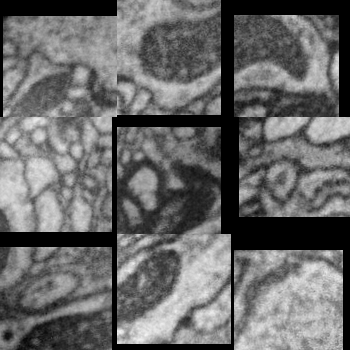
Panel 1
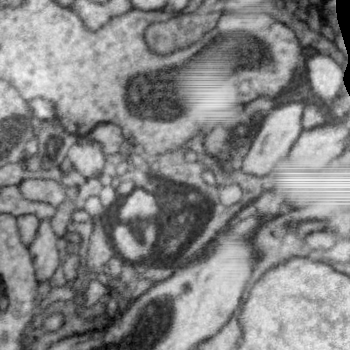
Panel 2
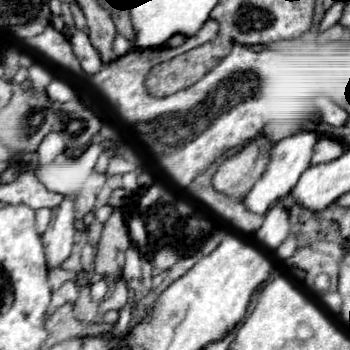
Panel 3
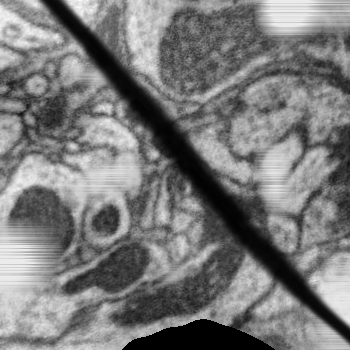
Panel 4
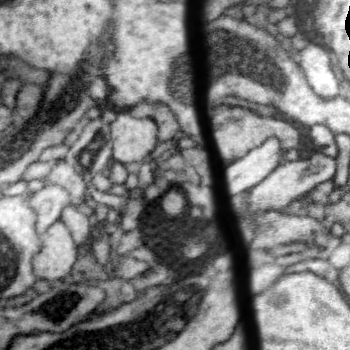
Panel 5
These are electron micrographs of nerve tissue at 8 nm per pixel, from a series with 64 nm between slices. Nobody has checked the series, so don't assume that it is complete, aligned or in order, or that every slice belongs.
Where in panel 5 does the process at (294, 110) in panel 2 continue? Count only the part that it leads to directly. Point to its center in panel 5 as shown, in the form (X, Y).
(241, 176)

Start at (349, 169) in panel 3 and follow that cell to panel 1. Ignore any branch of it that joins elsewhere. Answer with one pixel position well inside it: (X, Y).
(338, 122)

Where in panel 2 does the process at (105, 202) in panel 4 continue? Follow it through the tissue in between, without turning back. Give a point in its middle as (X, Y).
(43, 250)

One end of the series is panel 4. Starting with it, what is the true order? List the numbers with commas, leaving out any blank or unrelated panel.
4, 5, 1, 2, 3

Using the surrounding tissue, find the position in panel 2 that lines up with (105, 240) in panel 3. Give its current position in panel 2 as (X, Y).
(87, 248)

